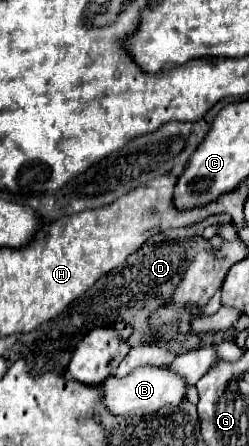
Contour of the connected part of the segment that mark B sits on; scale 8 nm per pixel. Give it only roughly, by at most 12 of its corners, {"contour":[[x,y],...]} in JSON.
{"contour":[[166,367],[108,377],[100,403],[112,415],[148,415],[186,399]]}

